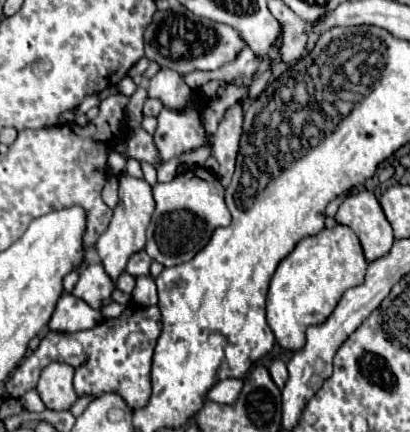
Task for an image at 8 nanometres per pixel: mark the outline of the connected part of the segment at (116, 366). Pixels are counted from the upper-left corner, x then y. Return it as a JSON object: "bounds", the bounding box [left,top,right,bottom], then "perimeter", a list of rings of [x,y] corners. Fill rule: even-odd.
{"bounds":[67,307,161,409],"perimeter":[[[127,307],[117,319],[105,319],[97,327],[93,327],[89,331],[79,331],[75,335],[79,335],[79,343],[83,345],[83,355],[69,357],[67,363],[75,369],[74,389],[77,396],[99,397],[99,393],[117,391],[117,393],[123,393],[123,399],[127,401],[127,405],[131,405],[131,409],[141,409],[147,403],[147,397],[151,395],[151,379],[149,379],[151,357],[153,357],[157,339],[161,335],[159,307],[135,307],[135,309]]]}

